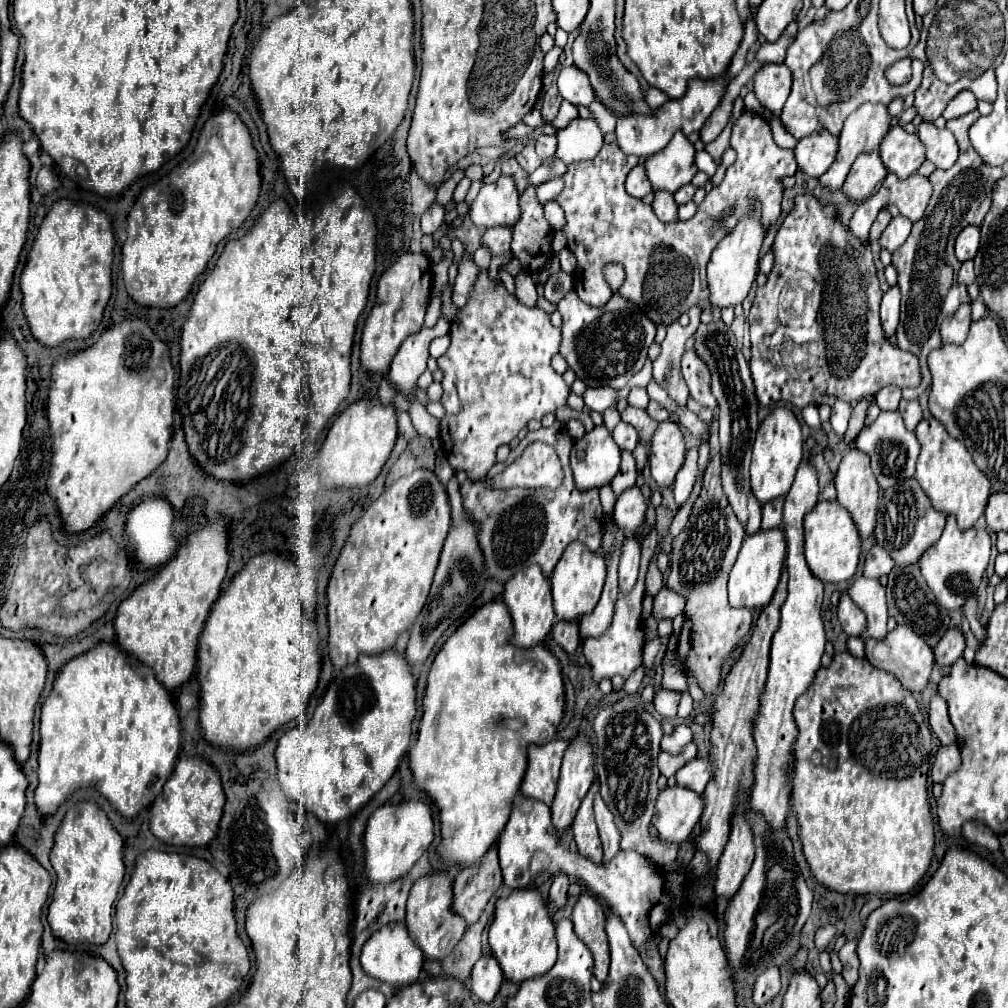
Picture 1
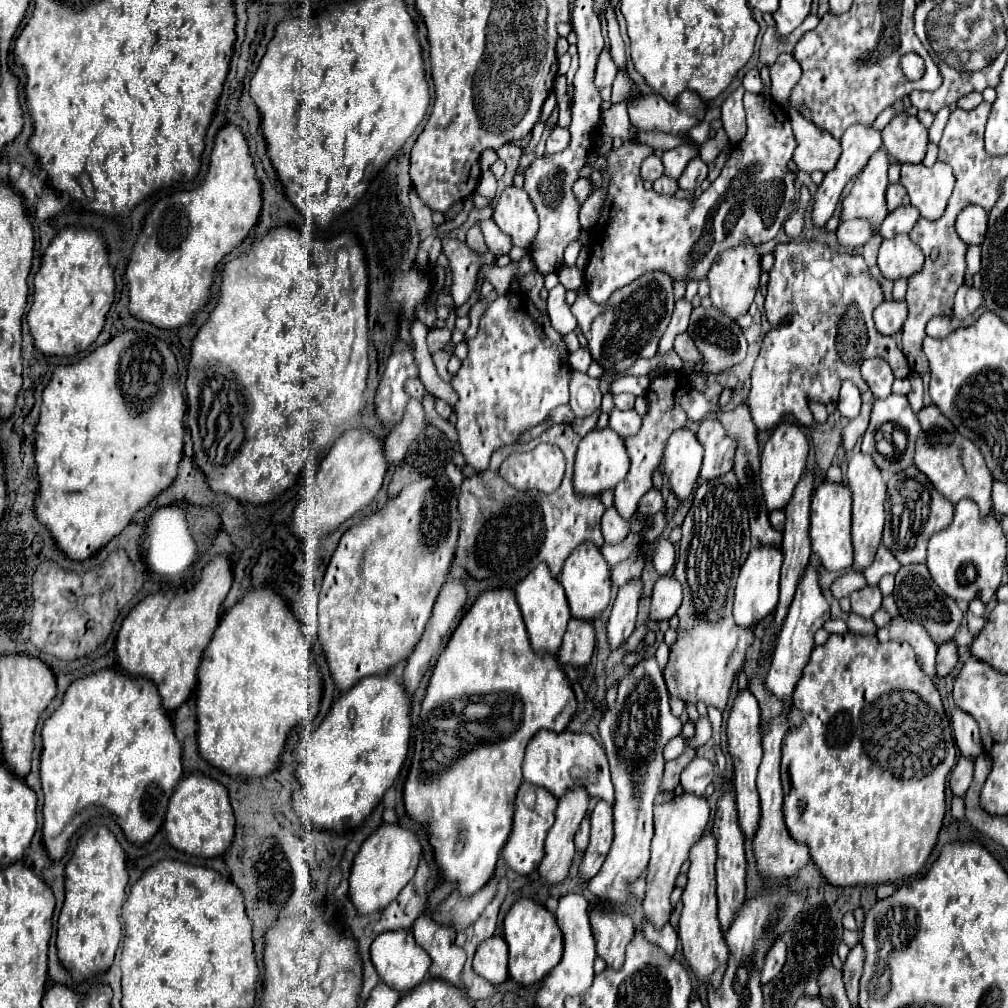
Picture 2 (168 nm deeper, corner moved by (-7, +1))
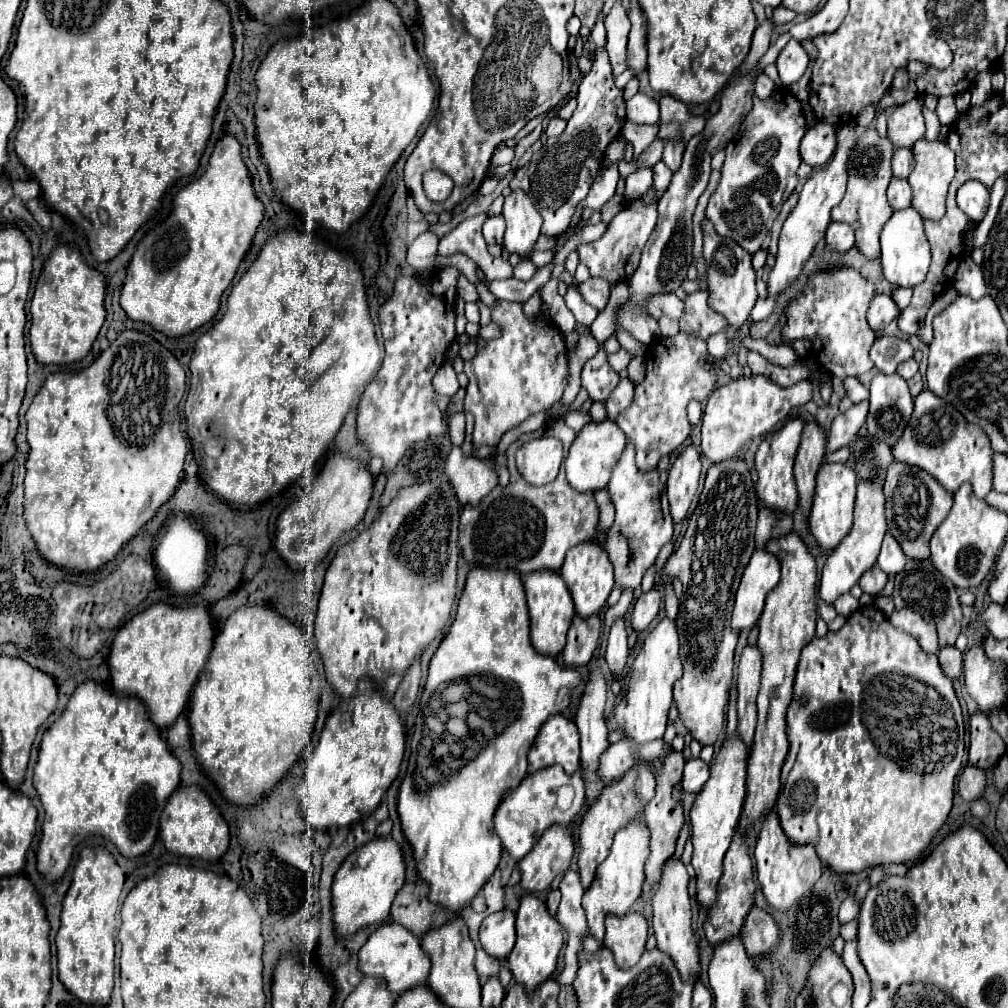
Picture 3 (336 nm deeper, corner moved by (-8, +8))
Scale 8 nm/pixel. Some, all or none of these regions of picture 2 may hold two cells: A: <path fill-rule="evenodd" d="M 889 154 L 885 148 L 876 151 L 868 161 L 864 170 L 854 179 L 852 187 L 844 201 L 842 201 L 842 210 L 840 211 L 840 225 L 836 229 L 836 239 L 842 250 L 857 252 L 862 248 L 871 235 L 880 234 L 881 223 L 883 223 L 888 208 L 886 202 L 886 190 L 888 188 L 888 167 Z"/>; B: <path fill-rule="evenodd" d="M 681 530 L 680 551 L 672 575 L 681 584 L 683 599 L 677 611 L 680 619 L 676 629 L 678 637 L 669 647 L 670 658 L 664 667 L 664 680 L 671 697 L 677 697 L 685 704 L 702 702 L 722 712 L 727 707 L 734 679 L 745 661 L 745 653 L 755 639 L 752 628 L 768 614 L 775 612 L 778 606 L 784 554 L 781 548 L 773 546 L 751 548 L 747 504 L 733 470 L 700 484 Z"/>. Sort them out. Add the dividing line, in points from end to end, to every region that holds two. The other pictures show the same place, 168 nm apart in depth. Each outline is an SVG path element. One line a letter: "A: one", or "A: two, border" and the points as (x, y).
A: two, border (841, 222), (857, 217), (862, 218), (868, 224), (872, 234)
B: two, border (751, 548), (739, 568), (732, 602), (733, 619), (740, 626), (751, 628)

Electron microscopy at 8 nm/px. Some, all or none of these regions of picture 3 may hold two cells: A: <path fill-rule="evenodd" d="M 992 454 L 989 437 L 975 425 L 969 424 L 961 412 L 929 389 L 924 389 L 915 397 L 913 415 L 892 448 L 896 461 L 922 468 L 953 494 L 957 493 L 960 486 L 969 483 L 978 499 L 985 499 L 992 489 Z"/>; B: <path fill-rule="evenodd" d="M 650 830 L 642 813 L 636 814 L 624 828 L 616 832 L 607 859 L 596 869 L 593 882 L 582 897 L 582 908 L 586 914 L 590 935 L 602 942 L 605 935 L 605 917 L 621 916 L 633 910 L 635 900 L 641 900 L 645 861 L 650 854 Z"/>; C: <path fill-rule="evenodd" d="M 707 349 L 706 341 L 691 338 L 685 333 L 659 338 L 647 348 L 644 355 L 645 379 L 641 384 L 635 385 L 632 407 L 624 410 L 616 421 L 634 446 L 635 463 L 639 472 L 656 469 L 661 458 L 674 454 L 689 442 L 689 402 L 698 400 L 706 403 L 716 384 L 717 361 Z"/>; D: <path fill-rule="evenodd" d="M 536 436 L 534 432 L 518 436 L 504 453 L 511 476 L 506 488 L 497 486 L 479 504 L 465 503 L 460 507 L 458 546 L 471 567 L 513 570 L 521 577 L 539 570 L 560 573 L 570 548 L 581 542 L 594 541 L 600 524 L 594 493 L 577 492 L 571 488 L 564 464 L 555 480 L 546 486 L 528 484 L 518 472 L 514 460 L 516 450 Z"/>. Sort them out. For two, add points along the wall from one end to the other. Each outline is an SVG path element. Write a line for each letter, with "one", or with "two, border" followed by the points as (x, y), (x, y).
A: one
B: one
C: one
D: one

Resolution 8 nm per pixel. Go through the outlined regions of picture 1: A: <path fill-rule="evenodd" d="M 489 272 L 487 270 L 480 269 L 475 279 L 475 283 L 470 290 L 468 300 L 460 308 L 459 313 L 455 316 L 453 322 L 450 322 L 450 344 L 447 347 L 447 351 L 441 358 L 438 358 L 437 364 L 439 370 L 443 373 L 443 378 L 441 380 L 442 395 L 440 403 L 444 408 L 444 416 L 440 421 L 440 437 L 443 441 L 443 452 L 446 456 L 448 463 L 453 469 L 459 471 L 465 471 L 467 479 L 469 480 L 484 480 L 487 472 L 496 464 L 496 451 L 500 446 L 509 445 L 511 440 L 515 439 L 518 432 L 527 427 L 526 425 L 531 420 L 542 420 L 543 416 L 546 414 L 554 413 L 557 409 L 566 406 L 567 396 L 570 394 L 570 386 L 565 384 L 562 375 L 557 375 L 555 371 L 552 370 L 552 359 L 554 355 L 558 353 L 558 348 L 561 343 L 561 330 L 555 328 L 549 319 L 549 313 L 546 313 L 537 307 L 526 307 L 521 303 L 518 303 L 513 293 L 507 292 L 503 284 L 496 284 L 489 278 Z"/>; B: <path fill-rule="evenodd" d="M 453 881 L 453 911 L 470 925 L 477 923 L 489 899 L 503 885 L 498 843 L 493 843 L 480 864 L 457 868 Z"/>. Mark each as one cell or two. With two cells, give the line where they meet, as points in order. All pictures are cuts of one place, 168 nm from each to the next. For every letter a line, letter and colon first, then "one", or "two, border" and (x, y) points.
A: one
B: one

